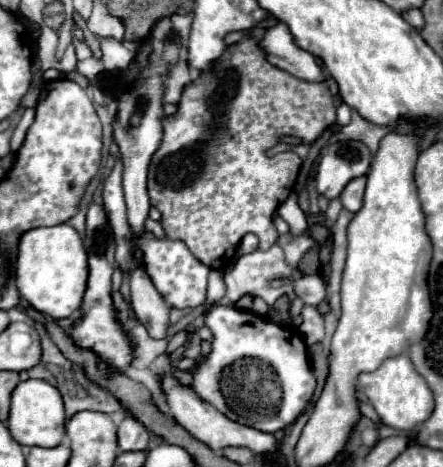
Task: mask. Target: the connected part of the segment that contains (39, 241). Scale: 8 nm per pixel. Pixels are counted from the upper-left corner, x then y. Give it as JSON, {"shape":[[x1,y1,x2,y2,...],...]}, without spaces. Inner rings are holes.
{"shape":[[61,223,53,227,37,227,21,237,17,255,17,287,21,297,39,313,53,319,75,315,83,301,87,277,89,265,85,245,71,225]]}

